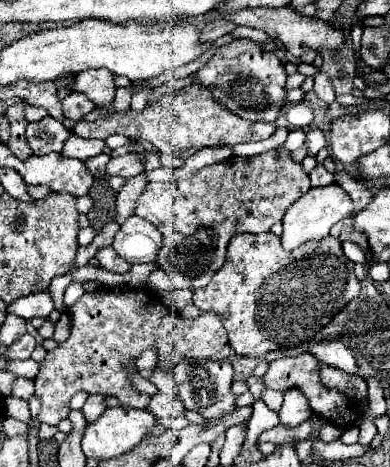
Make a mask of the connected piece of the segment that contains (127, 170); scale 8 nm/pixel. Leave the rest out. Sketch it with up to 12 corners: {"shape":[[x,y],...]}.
{"shape":[[135,152],[111,158],[105,176],[131,178],[143,172]]}

